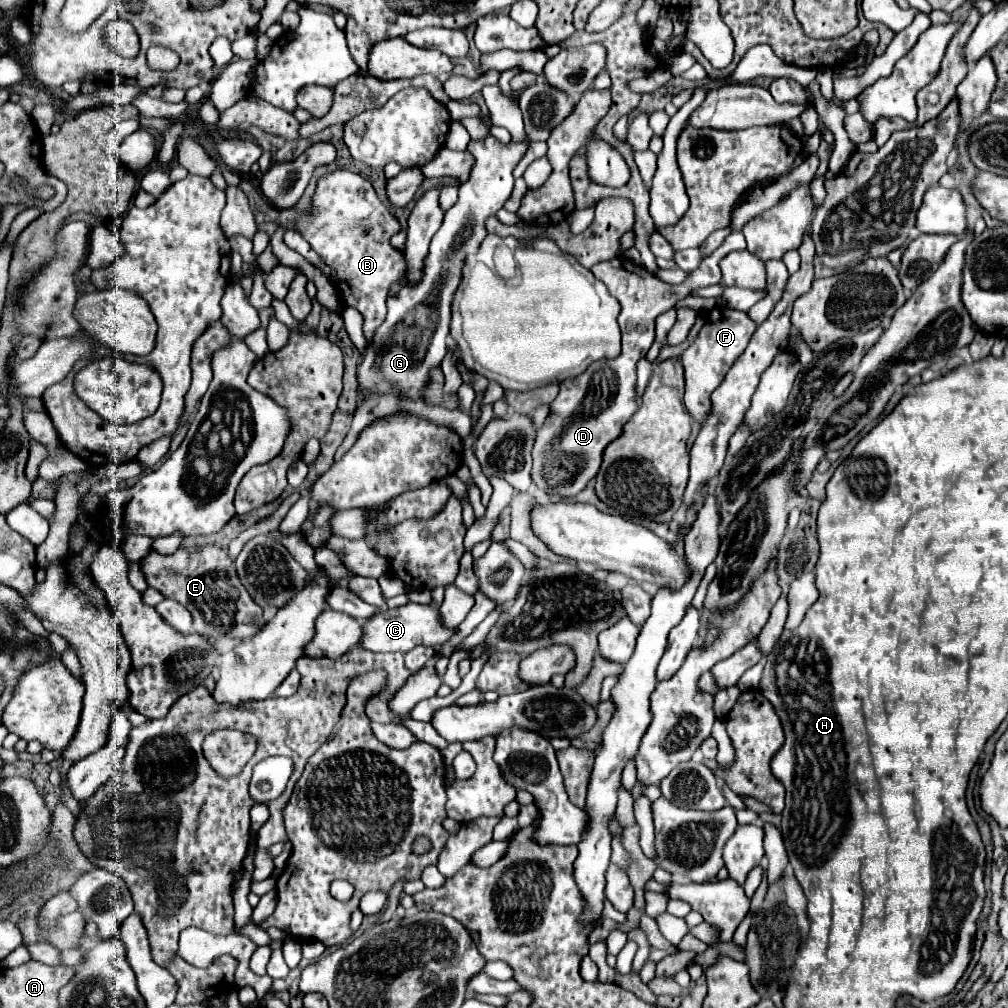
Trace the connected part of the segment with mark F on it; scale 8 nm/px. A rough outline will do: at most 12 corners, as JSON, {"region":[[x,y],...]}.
{"region":[[714,308],[682,356],[684,404],[704,424],[712,392],[756,324]]}

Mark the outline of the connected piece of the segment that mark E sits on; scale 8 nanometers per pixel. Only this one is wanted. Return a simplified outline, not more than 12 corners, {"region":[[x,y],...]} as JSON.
{"region":[[216,544],[150,550],[146,584],[192,614],[202,638],[262,624]]}

